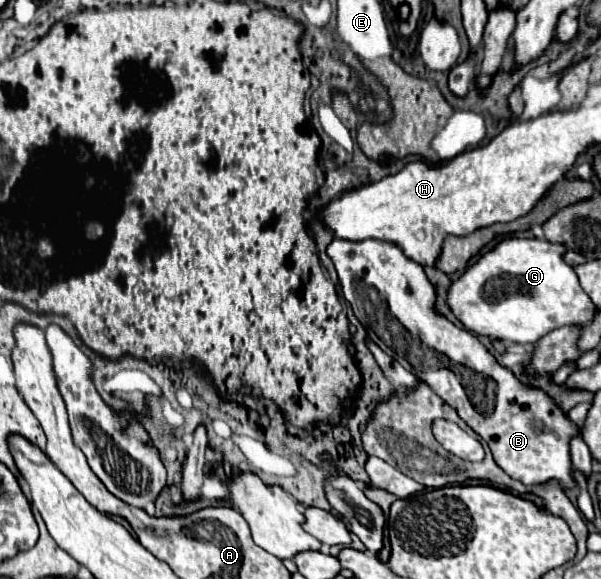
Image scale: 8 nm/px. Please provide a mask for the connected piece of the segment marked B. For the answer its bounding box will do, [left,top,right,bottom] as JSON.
[327,239,577,489]

